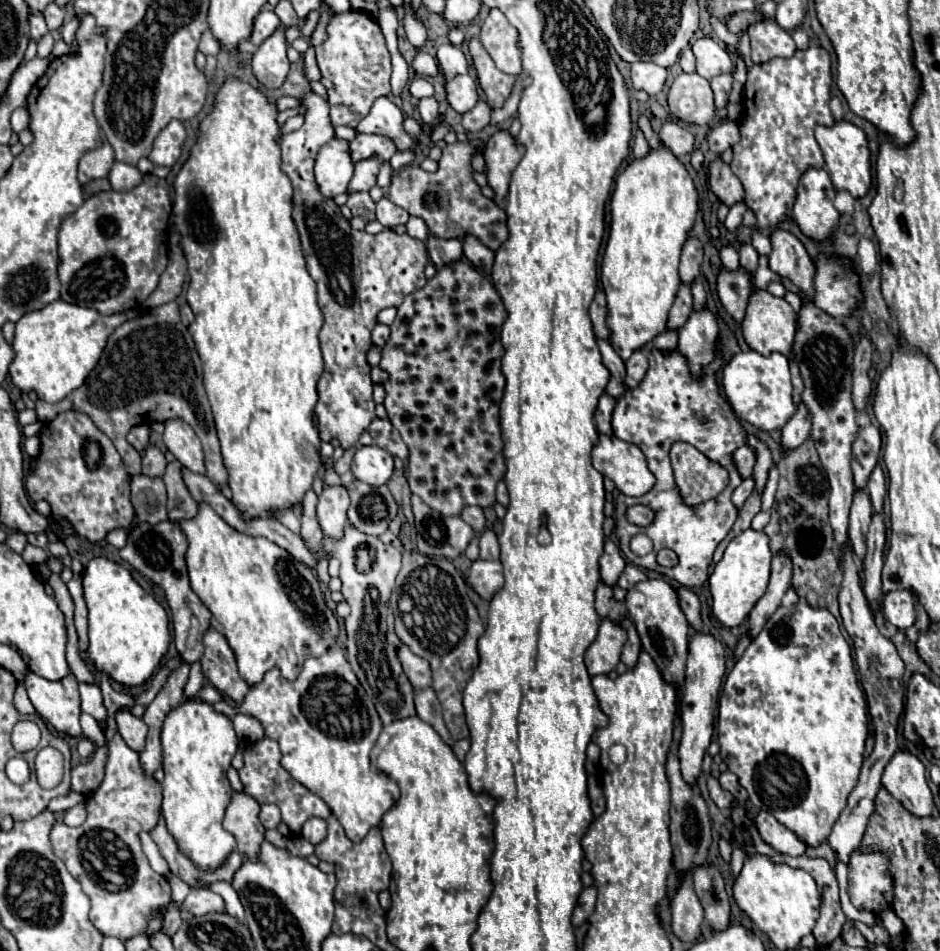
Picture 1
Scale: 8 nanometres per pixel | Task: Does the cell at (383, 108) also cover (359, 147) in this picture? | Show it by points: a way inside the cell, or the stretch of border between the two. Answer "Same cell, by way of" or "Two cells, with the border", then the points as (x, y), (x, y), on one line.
Two cells, with the border (357, 133), (376, 134), (388, 137), (389, 140), (393, 141), (393, 144), (396, 146), (397, 152)

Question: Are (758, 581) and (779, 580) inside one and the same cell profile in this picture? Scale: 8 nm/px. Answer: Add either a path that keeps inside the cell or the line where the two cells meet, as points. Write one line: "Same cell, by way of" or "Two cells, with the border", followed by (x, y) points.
Two cells, with the border (747, 620), (750, 611), (764, 596), (768, 588), (773, 554)

